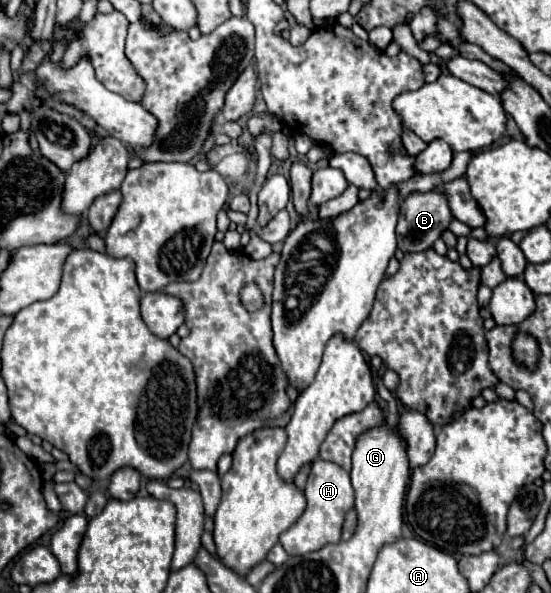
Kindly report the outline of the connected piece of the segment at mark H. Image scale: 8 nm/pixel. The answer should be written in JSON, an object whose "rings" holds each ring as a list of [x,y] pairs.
{"rings":[[[316,459],[312,463],[312,471],[308,475],[304,493],[308,499],[306,511],[300,515],[300,519],[290,529],[286,529],[280,535],[280,543],[290,557],[318,551],[328,543],[338,543],[344,517],[354,507],[354,489],[350,485],[350,475],[340,465],[334,465],[332,461]]]}

